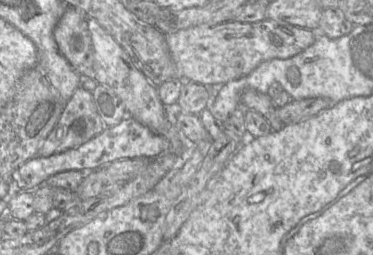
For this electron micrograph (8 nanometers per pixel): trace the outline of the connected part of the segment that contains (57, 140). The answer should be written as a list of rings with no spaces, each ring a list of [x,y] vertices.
[[[78,87],[67,101],[59,121],[36,156],[48,157],[77,148],[100,134],[106,125],[100,118],[92,92]]]

